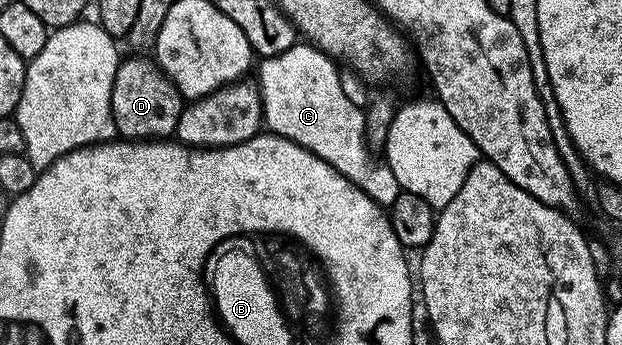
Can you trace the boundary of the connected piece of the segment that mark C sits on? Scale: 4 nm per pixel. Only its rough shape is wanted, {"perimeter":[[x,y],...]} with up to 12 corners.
{"perimeter":[[311,43],[263,58],[263,128],[381,207],[402,192],[372,158],[365,110]]}

